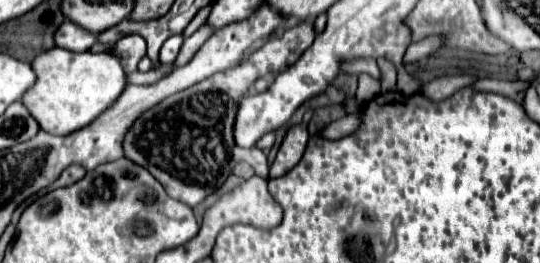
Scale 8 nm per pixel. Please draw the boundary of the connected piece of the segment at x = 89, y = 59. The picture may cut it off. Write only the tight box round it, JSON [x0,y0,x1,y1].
[21,47,125,135]

